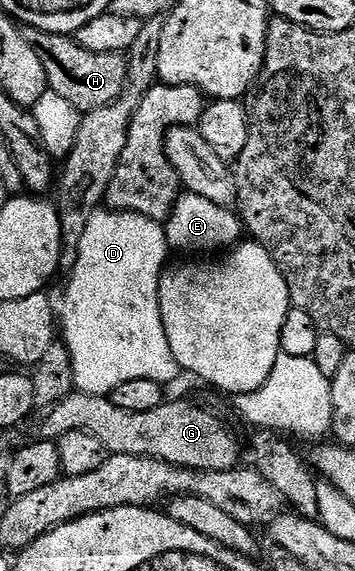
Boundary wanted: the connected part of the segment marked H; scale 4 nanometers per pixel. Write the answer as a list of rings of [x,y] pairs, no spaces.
[[[37,27],[27,28],[26,34],[42,61],[42,69],[46,69],[50,90],[58,93],[58,97],[66,97],[69,108],[77,107],[80,113],[87,113],[110,105],[123,93],[128,80],[128,60],[123,54],[90,53],[90,49],[82,49],[71,35],[51,35]]]

